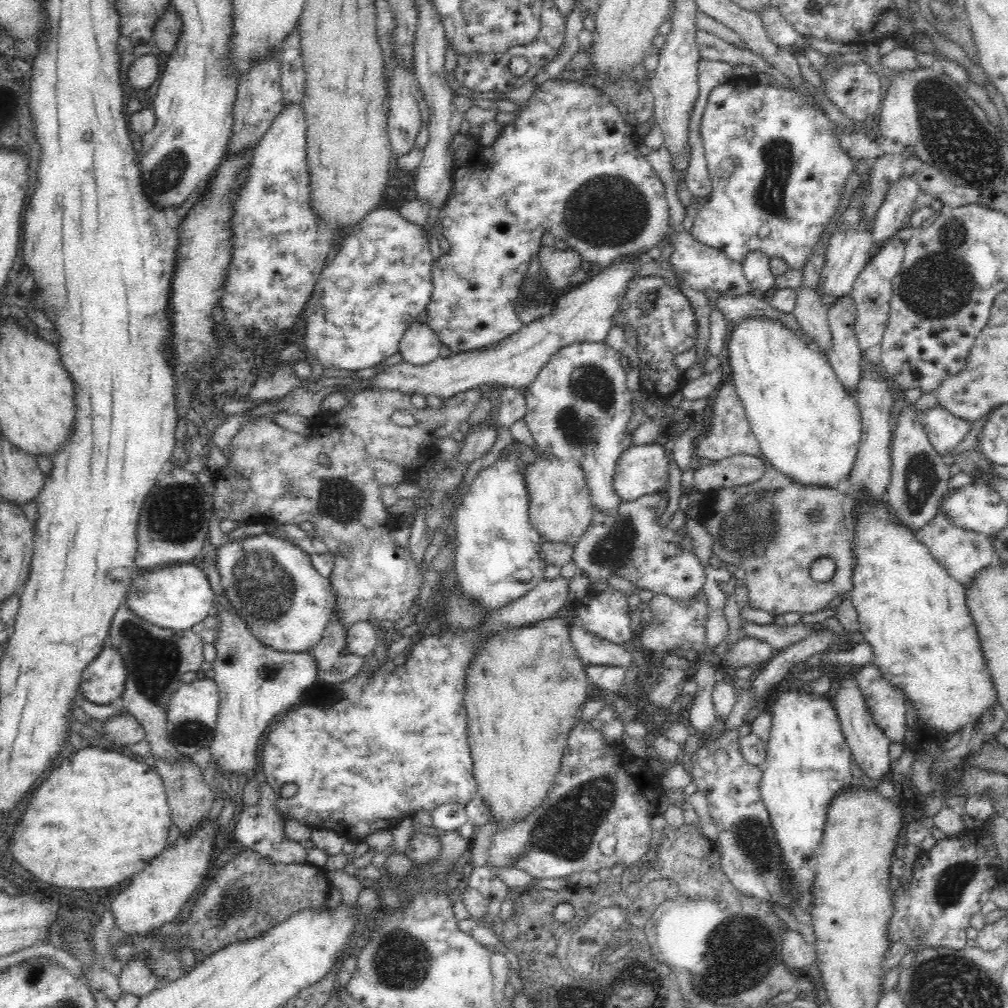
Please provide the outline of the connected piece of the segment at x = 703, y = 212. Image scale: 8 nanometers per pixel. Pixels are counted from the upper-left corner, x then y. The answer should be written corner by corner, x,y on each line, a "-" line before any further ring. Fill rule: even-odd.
730,82
713,88
707,98
707,104
703,112
700,124
700,134
703,140
704,154
706,157
707,171
709,180
712,183
712,191
708,194
708,200
699,208
690,230
690,235
698,242
706,246
725,252
730,260
742,262
746,254
753,250
761,250
770,257
783,258
790,269
803,270
806,261
813,255
813,250
821,243
821,238
825,235
825,228
833,219
837,206
841,203
845,190
847,189
847,180
855,172
857,162
850,157
839,143
839,133
836,127
821,109
816,109
809,105
796,91
777,86
776,84
762,85
740,84
740,82

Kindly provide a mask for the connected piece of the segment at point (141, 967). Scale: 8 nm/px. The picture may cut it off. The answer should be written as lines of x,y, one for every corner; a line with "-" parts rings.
132,959
117,976
119,988
124,994
146,998
161,984
159,979
146,967
146,959

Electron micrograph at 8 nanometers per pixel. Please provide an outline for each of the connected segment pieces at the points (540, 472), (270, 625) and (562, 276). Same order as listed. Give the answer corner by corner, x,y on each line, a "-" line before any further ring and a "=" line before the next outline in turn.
540,453
534,463
524,465
523,473
530,495
529,521
538,531
542,542
564,543
573,548
590,526
594,509
582,470
574,461
556,459
=
271,531
238,537
218,546
214,565
220,576
224,602
248,625
259,642
282,652
307,652
320,642
335,612
336,595
331,579
318,574
310,555
298,544
=
541,243
538,253
541,269
546,272
550,284
558,290
568,287
571,284
572,274
585,266
581,252
570,247
560,250
554,246
546,246

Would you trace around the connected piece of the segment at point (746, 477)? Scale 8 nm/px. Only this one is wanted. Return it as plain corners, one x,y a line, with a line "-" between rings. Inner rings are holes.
735,454
693,470
692,484
700,493
724,486
742,486
758,480
764,470
766,464
759,457

